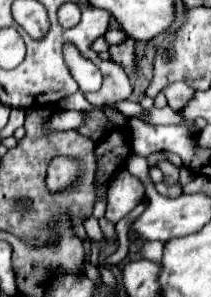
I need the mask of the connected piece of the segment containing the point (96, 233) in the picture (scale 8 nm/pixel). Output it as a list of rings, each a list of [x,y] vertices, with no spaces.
[[[94,216],[84,222],[84,228],[86,228],[86,234],[88,234],[90,240],[94,240],[98,244],[106,244],[106,238],[104,238],[104,234],[102,234],[102,230],[98,226],[98,220]]]

